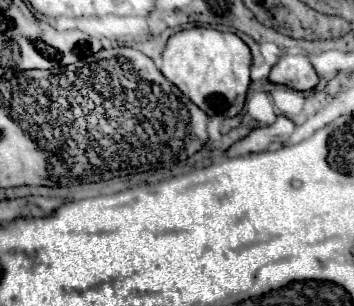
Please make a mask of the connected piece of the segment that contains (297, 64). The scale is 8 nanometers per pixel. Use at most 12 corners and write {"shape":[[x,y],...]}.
{"shape":[[284,54],[268,78],[312,90],[318,74],[306,54]]}

